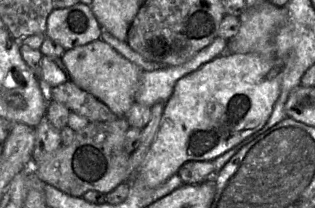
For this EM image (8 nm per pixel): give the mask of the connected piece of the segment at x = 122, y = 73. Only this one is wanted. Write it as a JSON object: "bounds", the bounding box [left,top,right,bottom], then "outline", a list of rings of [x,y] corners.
{"bounds":[61,39,142,117],"outline":[[[99,39],[66,50],[61,60],[67,67],[71,80],[102,101],[118,117],[125,117],[136,102],[135,95],[140,84],[142,70],[103,40]]]}

